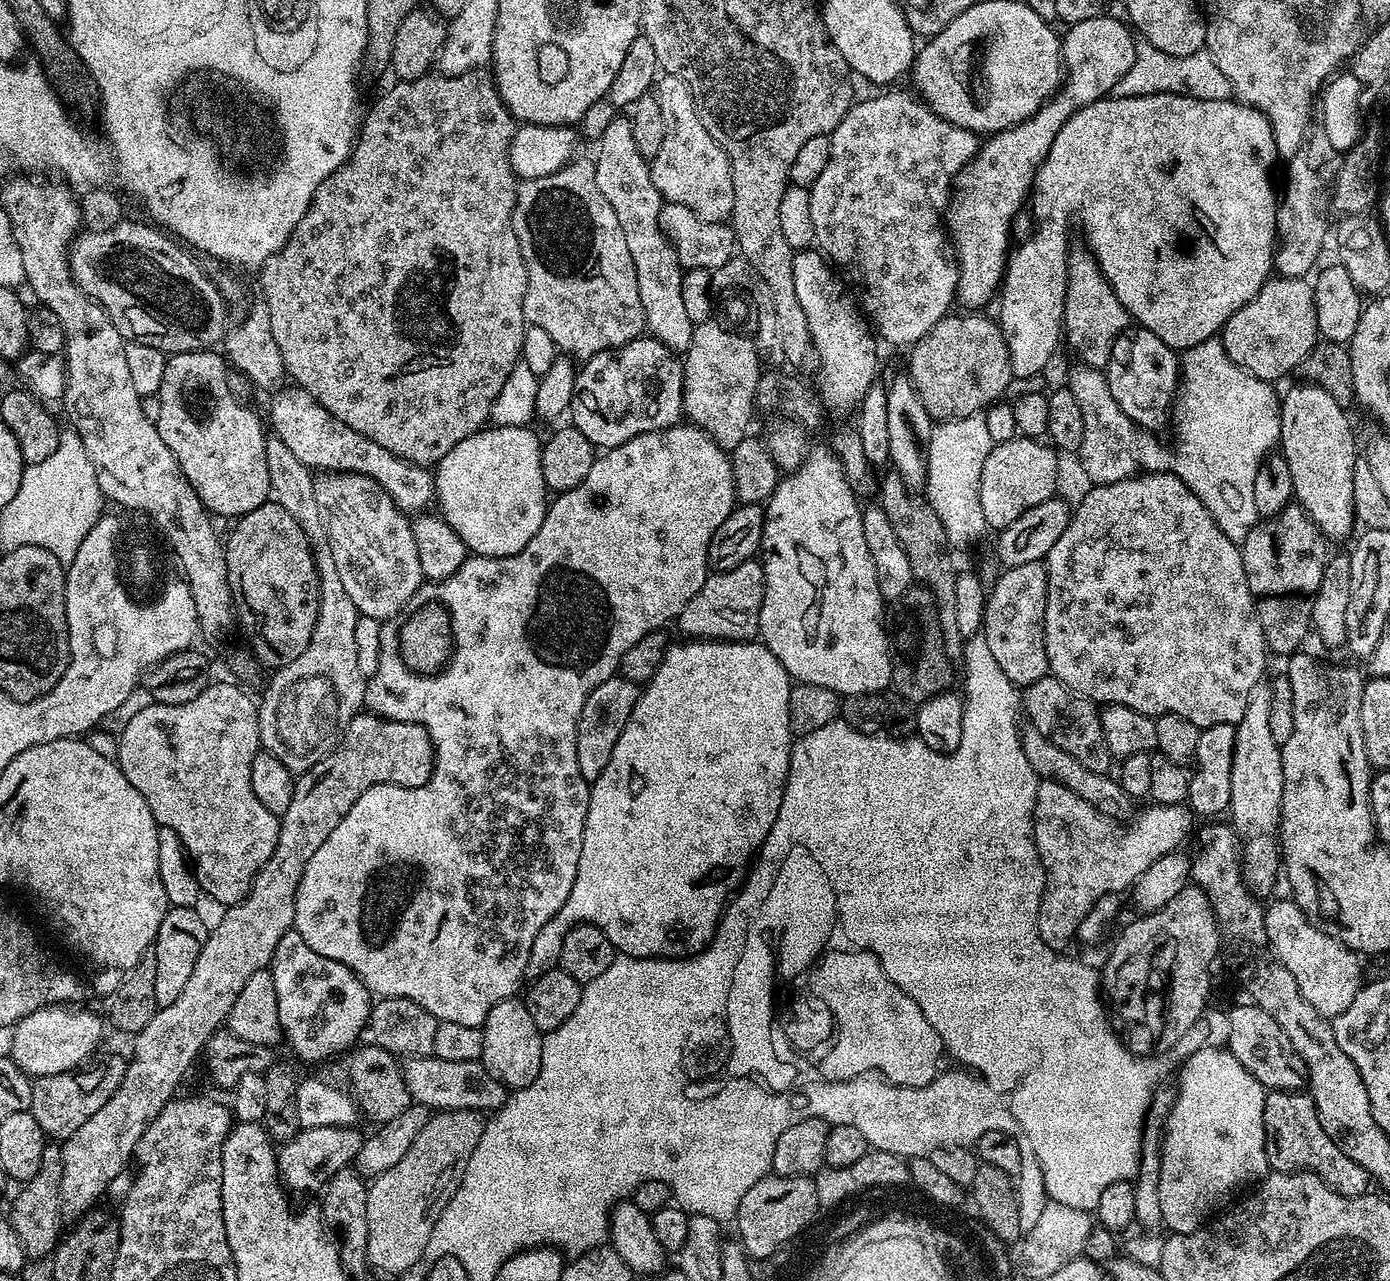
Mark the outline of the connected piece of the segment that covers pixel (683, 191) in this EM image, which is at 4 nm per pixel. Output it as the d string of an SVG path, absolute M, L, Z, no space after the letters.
M664 74L654 85L654 95L658 106L662 106L662 118L666 125L662 150L658 150L650 162L654 186L667 203L686 206L686 210L694 210L698 218L710 222L727 221L734 206L732 165L722 146L714 142L710 130L702 126L690 86L686 86L682 78Z

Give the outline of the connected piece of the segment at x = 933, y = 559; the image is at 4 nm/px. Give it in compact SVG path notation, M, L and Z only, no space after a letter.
M889 474L885 480L883 477L879 481L878 507L884 511L886 518L890 518L890 526L894 526L894 534L898 534L902 550L906 550L906 558L910 558L913 577L932 591L936 600L936 616L940 619L940 635L944 638L944 653L949 660L959 661L964 655L966 638L958 630L958 618L954 618L954 586L958 572L952 569L952 560L948 557L949 549L946 547L946 530L942 522L938 522L938 514L934 514L927 499L908 488L906 482L902 482L902 478L895 474Z

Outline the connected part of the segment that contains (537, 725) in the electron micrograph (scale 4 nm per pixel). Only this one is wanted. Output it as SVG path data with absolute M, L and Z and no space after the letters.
M677 426L675 428L662 428L659 432L647 432L641 436L635 436L630 438L630 442L622 442L622 446L614 446L601 451L597 455L594 466L590 466L590 474L586 474L586 478L582 478L582 482L578 482L578 486L574 486L574 490L559 493L549 503L548 513L544 516L542 526L538 526L538 534L534 534L534 538L530 538L530 542L526 542L526 546L521 552L509 556L469 555L468 559L462 562L462 566L458 566L458 570L454 570L454 574L443 581L444 596L446 596L448 604L452 606L456 636L458 636L458 650L454 650L452 666L430 670L422 678L416 680L414 676L404 672L402 664L398 662L396 650L394 650L396 648L396 640L394 640L396 638L396 628L394 626L398 626L398 616L393 616L391 620L385 620L381 623L382 646L378 650L378 670L374 670L374 674L367 677L364 689L364 708L371 710L375 715L382 717L383 720L397 720L398 722L422 726L430 734L432 746L436 750L436 758L430 778L420 788L400 788L396 784L370 786L370 790L366 790L366 794L362 794L362 798L358 798L358 802L354 802L354 806L350 806L346 818L342 818L342 822L338 822L338 826L334 826L334 830L330 830L330 838L326 838L326 842L322 842L322 846L318 846L318 851L310 857L310 862L306 862L306 870L302 874L302 882L298 882L296 901L294 902L294 918L296 919L294 931L302 934L302 942L306 942L306 946L310 946L310 950L318 950L318 954L322 954L322 958L334 958L334 962L342 962L368 987L373 997L406 998L410 1002L416 1002L418 1006L422 1006L422 1010L434 1014L434 1018L438 1022L445 1020L446 1022L458 1022L461 1026L480 1028L486 1014L490 1014L490 1010L494 1010L494 1006L498 1002L511 1000L521 991L526 980L524 971L530 958L530 945L534 943L538 930L542 930L542 926L546 926L546 922L550 922L550 918L554 918L554 914L558 914L558 910L562 908L562 902L566 902L566 898L570 896L570 890L574 886L574 878L578 874L578 858L582 858L582 834L586 826L588 793L590 791L590 781L582 778L582 770L578 770L576 727L578 726L578 718L582 714L582 706L586 702L586 698L590 698L590 694L598 686L602 686L602 682L606 682L619 673L622 654L626 654L626 650L630 650L630 646L634 646L634 642L638 642L638 638L646 638L646 634L661 631L665 626L668 626L664 624L670 623L671 620L673 623L679 617L680 611L686 606L686 602L690 602L690 598L694 598L694 594L698 594L698 590L702 590L702 586L708 581L710 575L710 565L708 563L710 538L714 538L714 530L718 530L718 526L722 526L722 522L726 522L726 518L732 513L737 503L729 453L717 446L712 441L712 437L707 436L701 428Z

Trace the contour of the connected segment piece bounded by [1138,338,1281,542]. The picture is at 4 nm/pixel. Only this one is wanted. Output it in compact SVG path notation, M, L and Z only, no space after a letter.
M1216 338L1202 342L1198 346L1187 349L1183 353L1180 360L1180 379L1181 381L1178 385L1178 391L1174 401L1174 411L1170 416L1171 423L1173 425L1176 423L1176 445L1172 449L1168 449L1163 448L1160 444L1155 444L1152 440L1146 441L1144 445L1141 443L1138 448L1139 463L1149 472L1173 472L1203 502L1208 513L1214 518L1214 522L1226 534L1226 538L1242 542L1246 538L1246 534L1250 534L1250 530L1258 523L1256 507L1254 506L1254 474L1258 474L1260 463L1264 461L1265 456L1269 455L1280 443L1281 397L1278 395L1278 392L1276 396L1275 390L1272 389L1275 387L1269 381L1258 378L1254 374L1247 372L1242 366L1235 364L1224 352L1224 345Z

